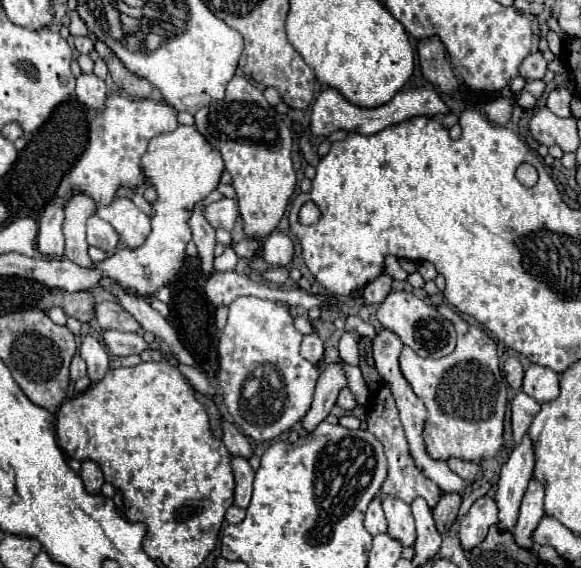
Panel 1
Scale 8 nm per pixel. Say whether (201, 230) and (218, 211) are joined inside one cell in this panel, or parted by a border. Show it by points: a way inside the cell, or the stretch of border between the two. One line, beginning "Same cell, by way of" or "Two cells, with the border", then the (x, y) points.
Two cells, with the border (215, 229), (206, 220), (204, 208), (207, 208), (208, 204), (212, 202), (221, 200), (223, 197)

